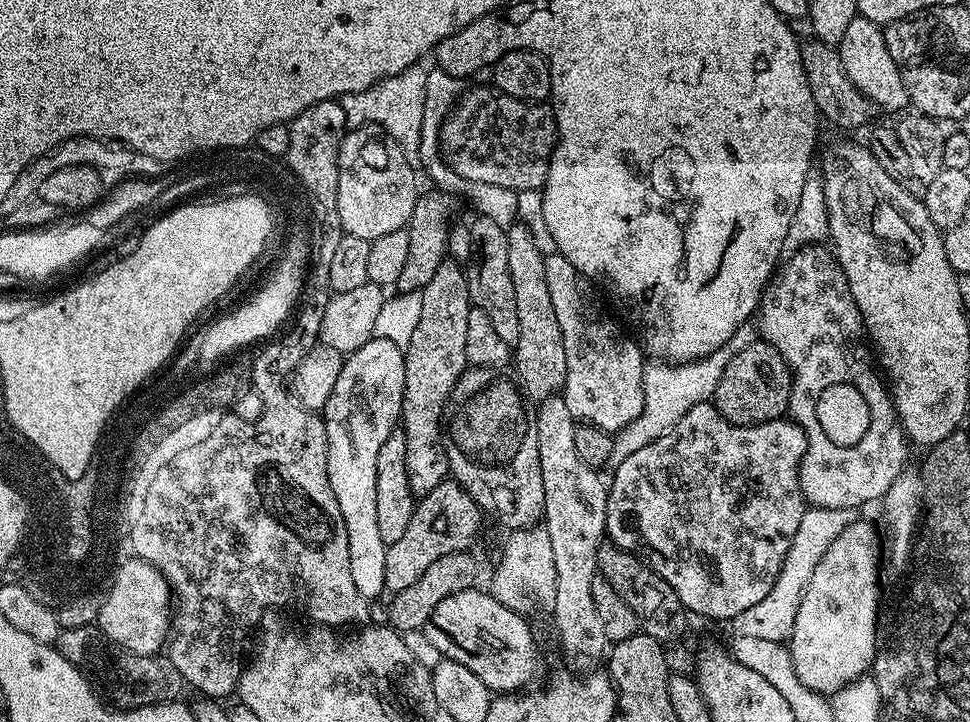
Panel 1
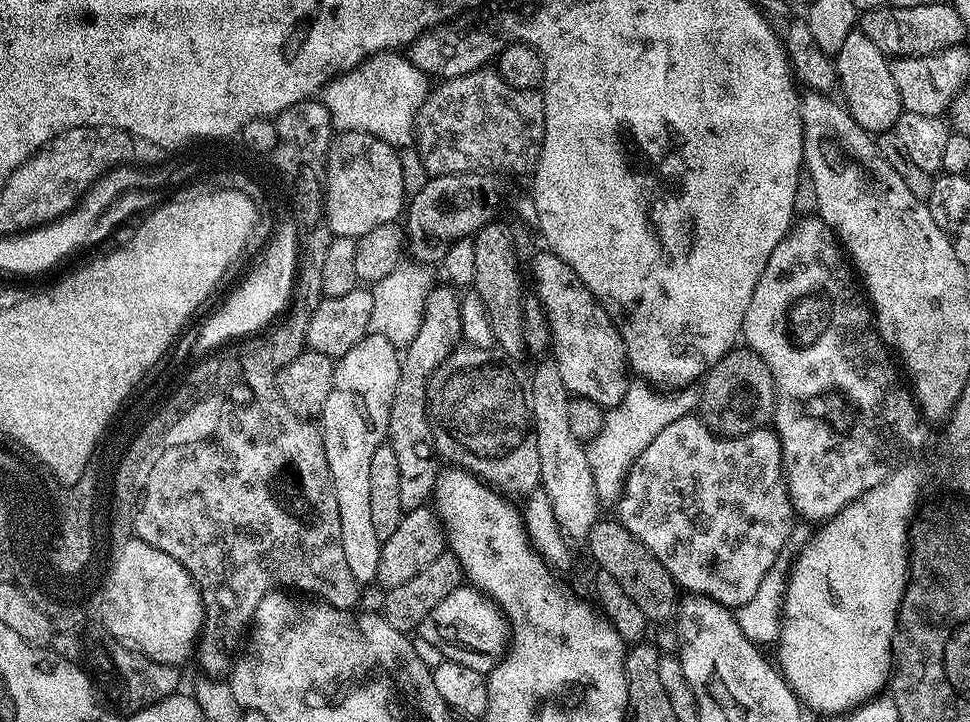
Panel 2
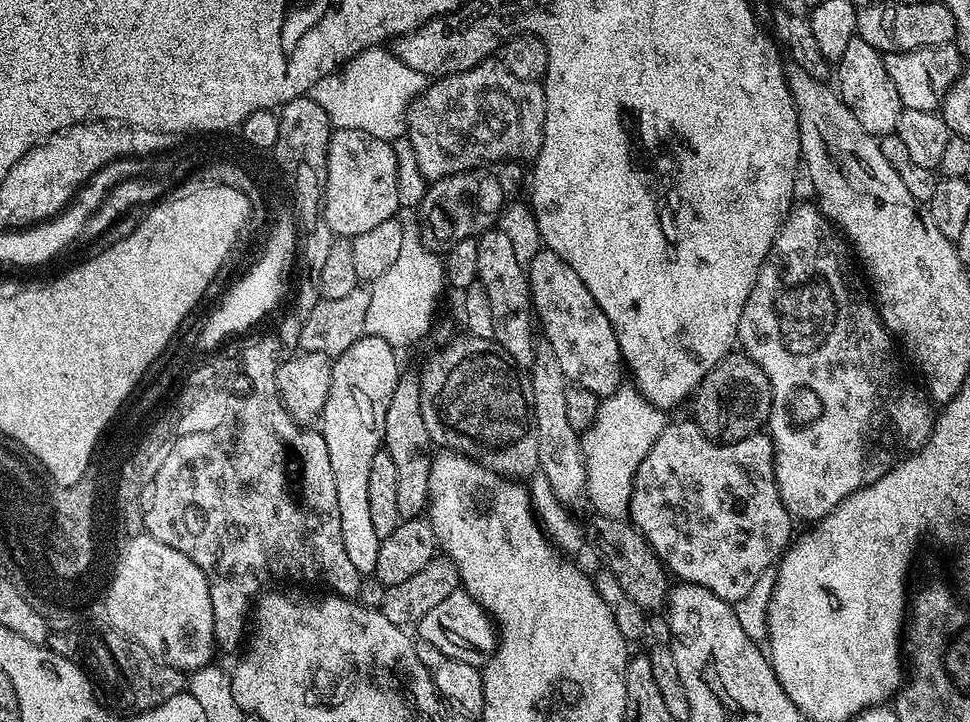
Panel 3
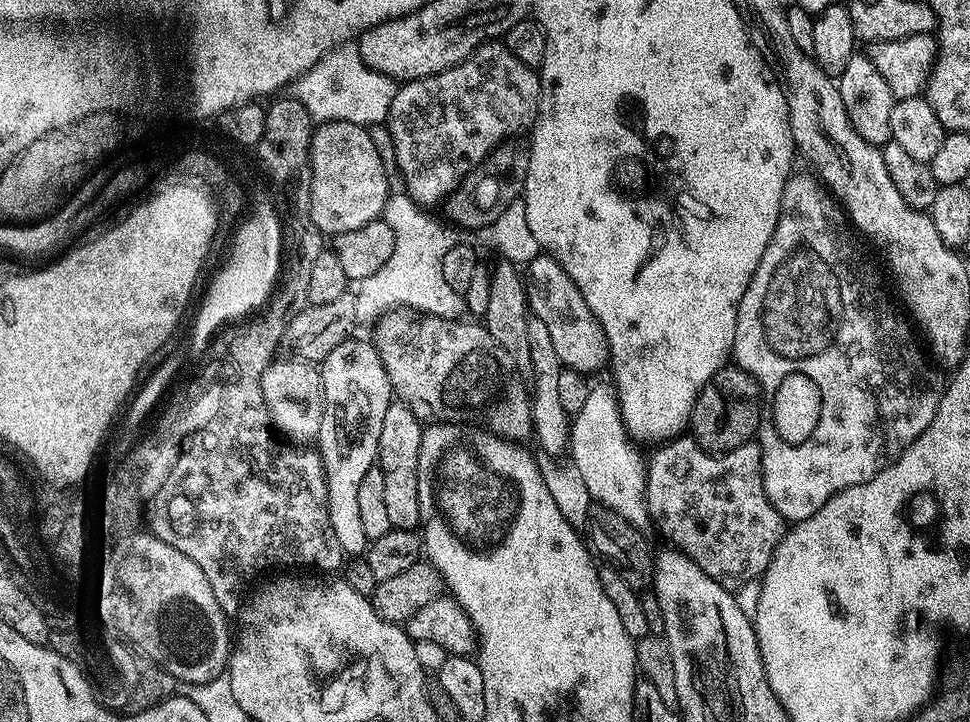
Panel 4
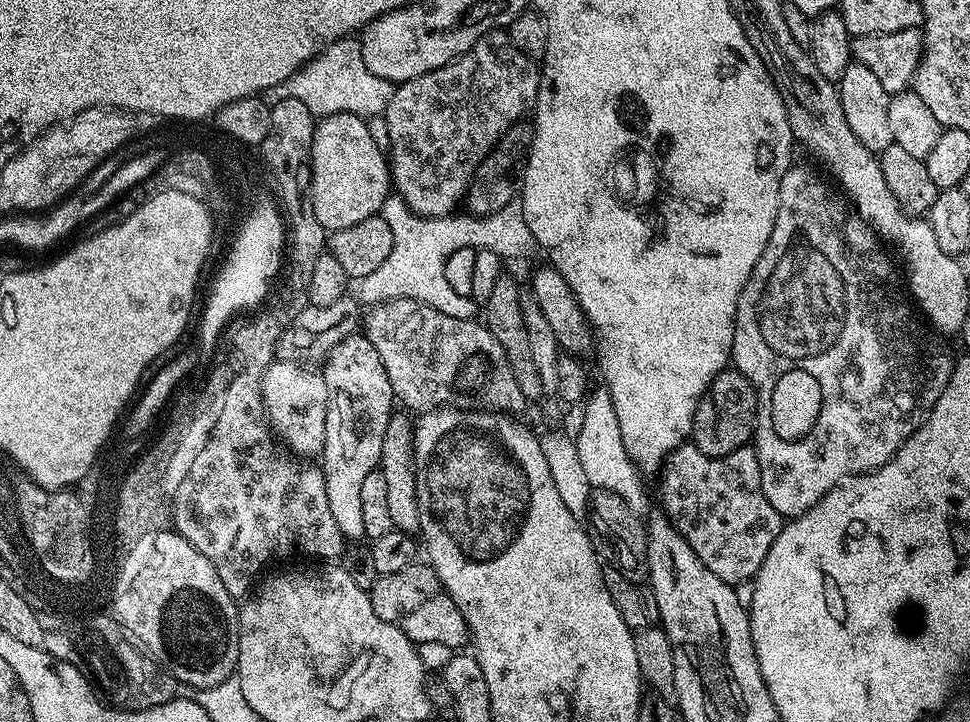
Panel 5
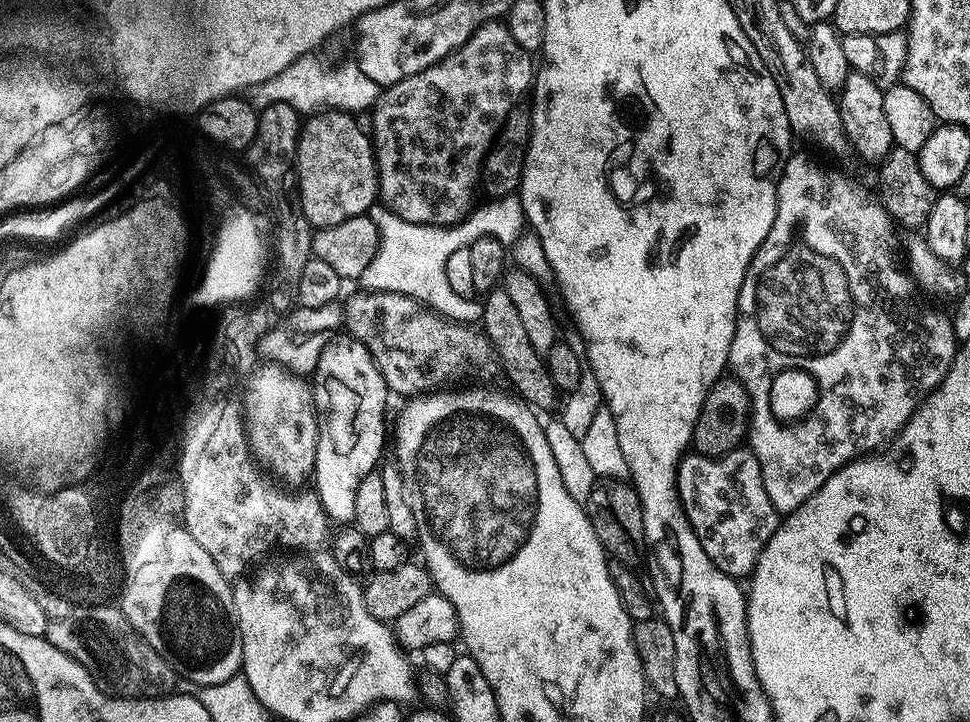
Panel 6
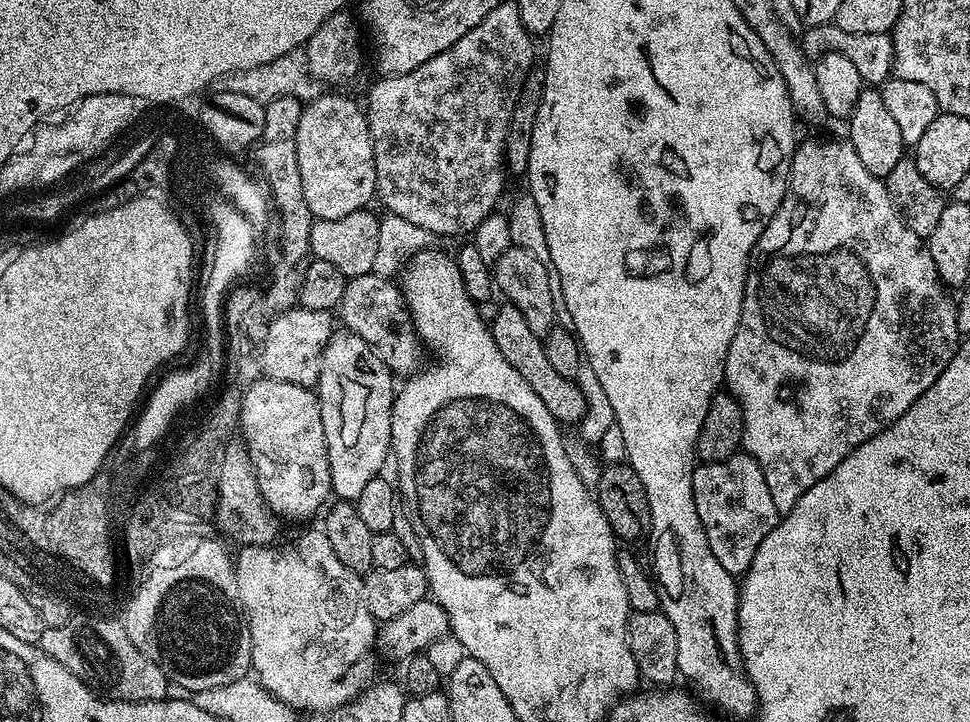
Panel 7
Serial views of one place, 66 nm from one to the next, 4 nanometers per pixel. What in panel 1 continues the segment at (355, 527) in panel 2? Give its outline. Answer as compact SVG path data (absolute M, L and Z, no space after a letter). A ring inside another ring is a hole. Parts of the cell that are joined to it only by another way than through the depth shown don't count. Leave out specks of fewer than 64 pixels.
M373 336L366 346L347 353L342 374L338 374L338 382L334 382L334 390L322 410L328 439L330 490L334 490L338 510L342 510L342 518L346 522L346 538L350 542L350 574L354 577L354 586L358 586L360 597L369 602L386 592L386 545L378 530L378 490L374 486L374 473L378 468L378 449L392 432L397 431L405 382L404 349L386 338Z

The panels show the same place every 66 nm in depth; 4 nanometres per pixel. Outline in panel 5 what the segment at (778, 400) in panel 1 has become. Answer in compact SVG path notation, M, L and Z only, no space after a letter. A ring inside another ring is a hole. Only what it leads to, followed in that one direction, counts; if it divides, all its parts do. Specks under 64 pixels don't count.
M735 370L719 372L712 379L708 391L698 402L692 431L691 443L704 456L728 456L734 450L745 447L753 439L756 430L756 391L744 375Z

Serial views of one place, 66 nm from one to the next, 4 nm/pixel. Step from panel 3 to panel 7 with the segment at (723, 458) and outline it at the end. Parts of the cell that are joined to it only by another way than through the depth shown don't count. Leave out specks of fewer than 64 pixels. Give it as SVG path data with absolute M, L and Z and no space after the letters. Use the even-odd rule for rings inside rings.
M737 454L713 464L697 463L692 470L692 493L694 510L698 510L714 558L730 573L747 572L762 538L778 523L774 498L770 498L770 489L756 459Z

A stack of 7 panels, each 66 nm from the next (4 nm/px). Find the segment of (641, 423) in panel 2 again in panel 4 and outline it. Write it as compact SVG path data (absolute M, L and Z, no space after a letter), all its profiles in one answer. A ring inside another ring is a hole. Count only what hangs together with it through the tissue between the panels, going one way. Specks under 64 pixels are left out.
M611 383L589 387L582 410L570 420L568 447L571 467L585 484L591 499L601 508L618 514L630 526L647 533L653 527L644 497L646 456L632 445L633 437L621 415L620 402Z

